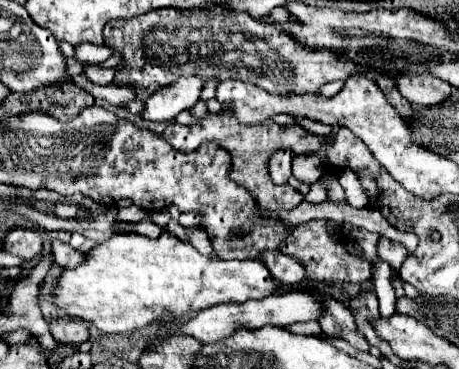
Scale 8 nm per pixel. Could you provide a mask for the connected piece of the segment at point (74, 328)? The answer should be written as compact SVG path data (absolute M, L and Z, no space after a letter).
M65 321L65 323L51 323L49 325L51 335L59 341L59 343L83 343L89 341L91 333L89 327L83 321Z

